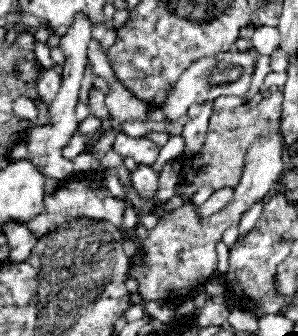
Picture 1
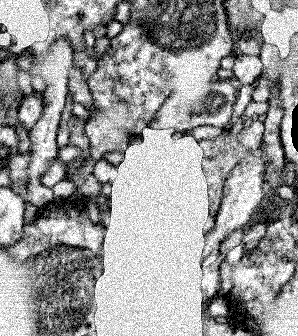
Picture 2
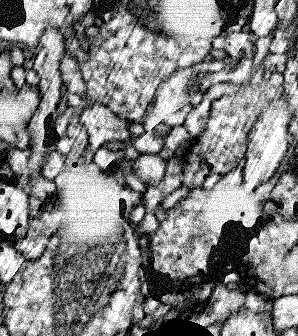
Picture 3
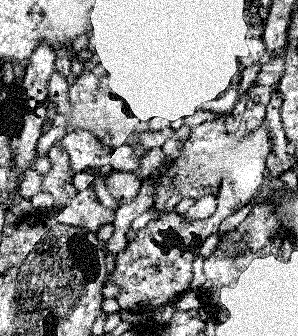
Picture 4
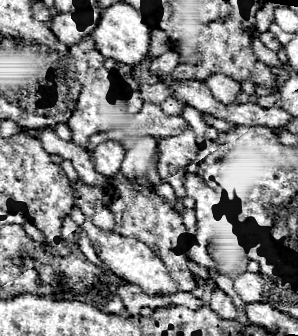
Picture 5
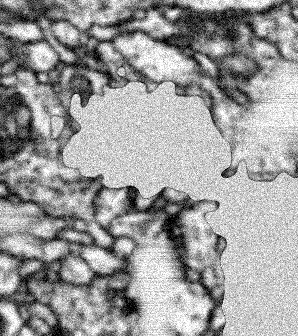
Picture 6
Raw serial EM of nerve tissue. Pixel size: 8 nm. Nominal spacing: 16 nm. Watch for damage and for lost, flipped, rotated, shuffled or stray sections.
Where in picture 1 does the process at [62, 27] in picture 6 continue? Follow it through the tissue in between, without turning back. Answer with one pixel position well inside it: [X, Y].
[279, 60]

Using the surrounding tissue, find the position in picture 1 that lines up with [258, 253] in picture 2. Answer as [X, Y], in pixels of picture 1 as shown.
[254, 233]

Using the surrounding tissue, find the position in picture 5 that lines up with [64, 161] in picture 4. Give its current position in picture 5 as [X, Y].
[169, 130]

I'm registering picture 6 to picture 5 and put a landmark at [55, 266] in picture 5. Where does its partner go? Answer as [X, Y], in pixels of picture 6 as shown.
[237, 44]

